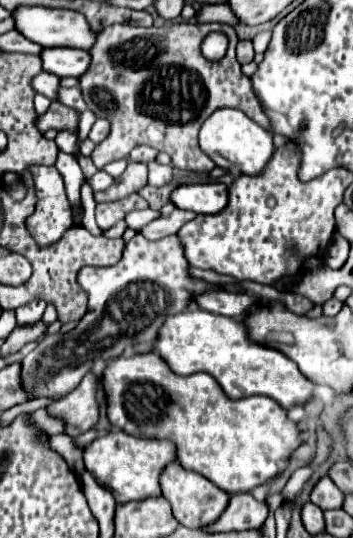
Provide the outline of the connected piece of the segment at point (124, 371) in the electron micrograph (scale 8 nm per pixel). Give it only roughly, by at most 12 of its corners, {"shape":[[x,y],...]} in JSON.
{"shape":[[158,353],[104,369],[108,419],[248,493],[302,445],[270,397]]}

